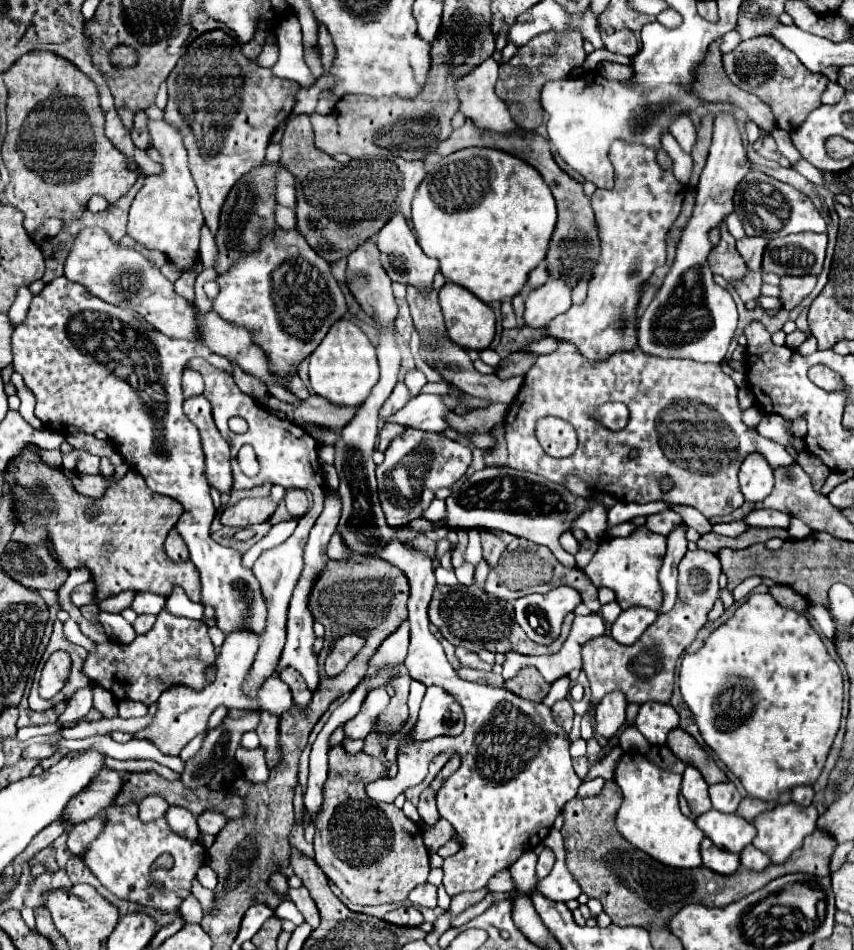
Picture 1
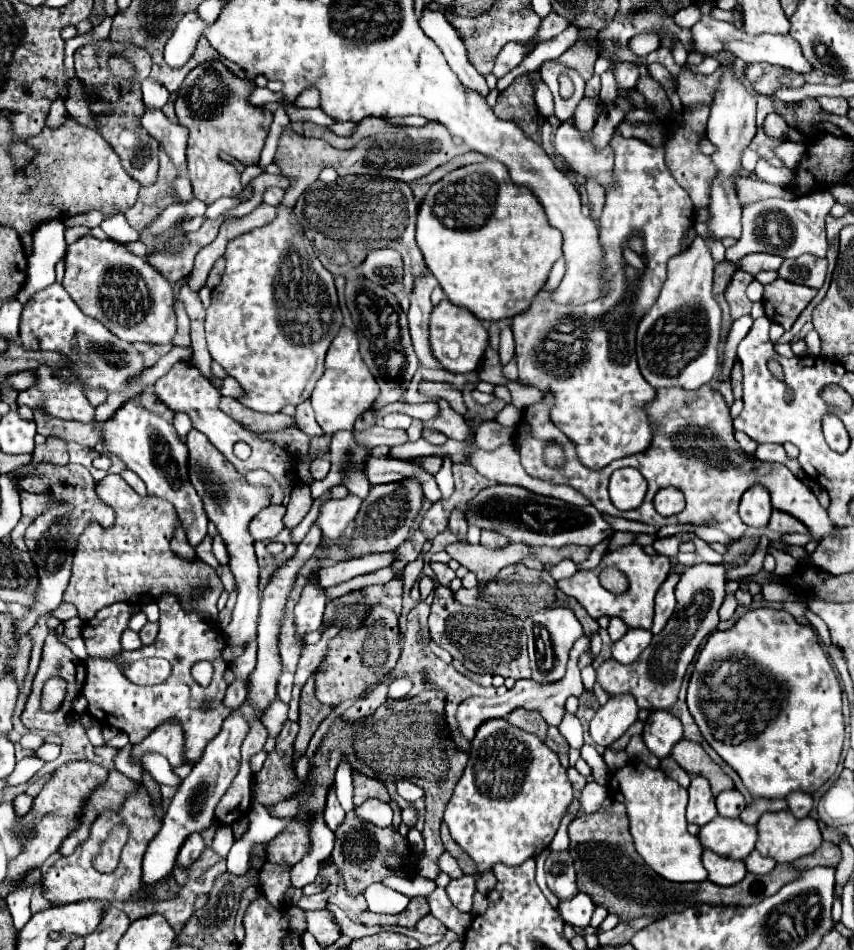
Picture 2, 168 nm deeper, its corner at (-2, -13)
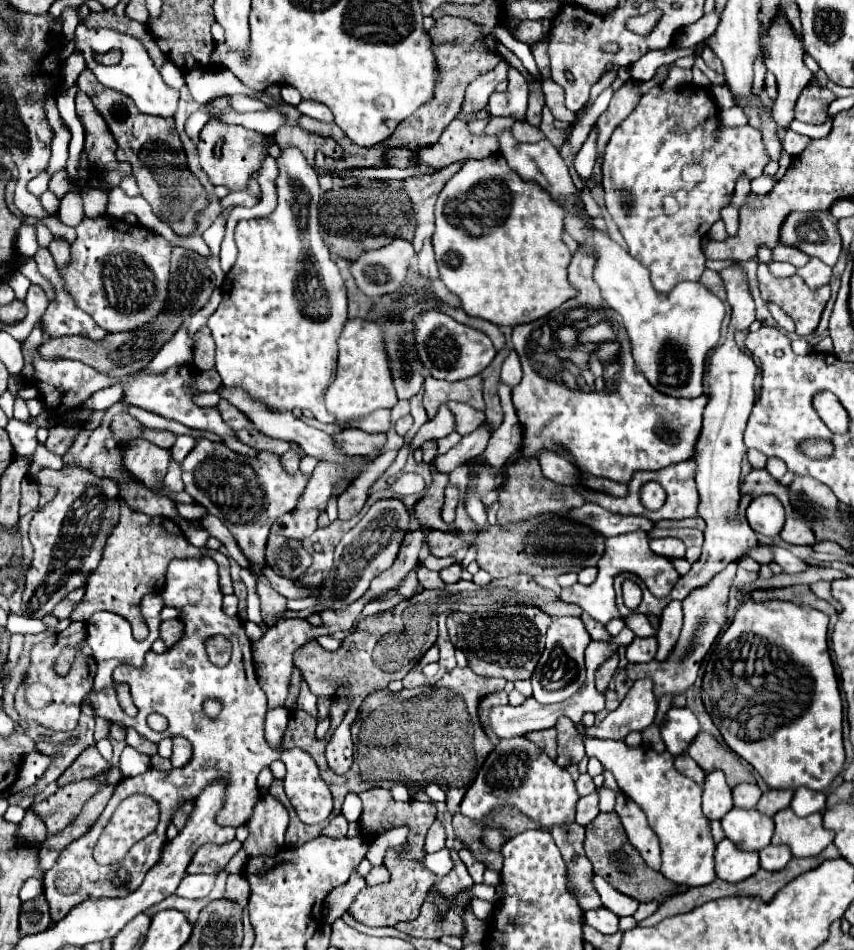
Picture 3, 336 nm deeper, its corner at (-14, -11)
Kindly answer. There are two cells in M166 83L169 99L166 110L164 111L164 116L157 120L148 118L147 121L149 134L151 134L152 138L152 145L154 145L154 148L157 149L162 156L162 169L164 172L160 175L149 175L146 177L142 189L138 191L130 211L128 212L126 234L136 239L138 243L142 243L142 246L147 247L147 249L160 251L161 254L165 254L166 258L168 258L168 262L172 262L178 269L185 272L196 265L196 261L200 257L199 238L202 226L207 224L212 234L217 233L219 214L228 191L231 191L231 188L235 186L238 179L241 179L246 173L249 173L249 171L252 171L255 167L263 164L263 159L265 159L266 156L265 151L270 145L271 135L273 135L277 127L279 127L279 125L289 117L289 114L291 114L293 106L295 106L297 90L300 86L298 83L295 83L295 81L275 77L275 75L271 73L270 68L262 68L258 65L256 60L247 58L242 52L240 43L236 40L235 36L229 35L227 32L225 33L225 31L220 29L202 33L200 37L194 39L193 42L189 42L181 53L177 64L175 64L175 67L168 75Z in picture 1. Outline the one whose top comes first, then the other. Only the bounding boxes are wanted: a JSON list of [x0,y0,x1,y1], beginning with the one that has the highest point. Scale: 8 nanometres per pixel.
[[163,29,300,234],[126,117,205,272]]

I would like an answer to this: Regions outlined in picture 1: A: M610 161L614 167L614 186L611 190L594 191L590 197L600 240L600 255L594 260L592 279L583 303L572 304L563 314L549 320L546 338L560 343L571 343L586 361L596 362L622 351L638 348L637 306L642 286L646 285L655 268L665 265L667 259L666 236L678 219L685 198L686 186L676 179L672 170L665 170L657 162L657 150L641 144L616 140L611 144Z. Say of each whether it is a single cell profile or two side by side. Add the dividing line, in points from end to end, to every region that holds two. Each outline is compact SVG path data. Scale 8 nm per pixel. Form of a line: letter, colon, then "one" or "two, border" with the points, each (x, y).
A: one

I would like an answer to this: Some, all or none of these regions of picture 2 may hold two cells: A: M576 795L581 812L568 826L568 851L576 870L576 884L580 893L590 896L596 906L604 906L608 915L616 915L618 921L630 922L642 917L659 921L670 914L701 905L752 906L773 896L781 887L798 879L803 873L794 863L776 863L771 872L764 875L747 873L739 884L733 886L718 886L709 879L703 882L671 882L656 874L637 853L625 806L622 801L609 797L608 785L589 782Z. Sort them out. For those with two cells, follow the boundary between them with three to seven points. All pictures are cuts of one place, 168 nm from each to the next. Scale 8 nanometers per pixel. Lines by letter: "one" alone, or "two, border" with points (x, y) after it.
A: two, border (608, 795), (594, 812), (581, 812)

